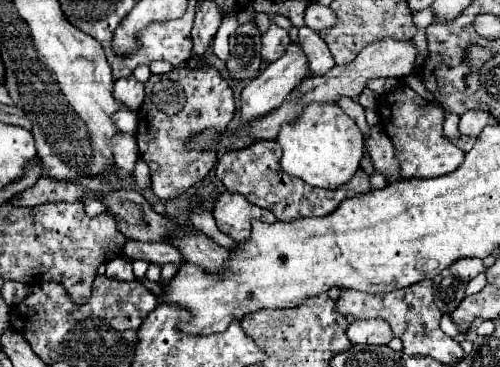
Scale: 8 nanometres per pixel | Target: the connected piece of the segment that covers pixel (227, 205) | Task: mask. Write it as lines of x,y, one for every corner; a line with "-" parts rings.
224,191
216,197
214,219
216,219
216,227
224,235
232,237
234,241
246,241
250,237
252,219
258,219
264,223
276,221
276,217
266,209
252,205
240,193
230,193
230,191

